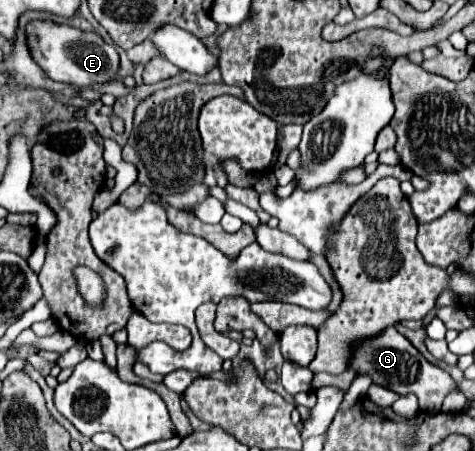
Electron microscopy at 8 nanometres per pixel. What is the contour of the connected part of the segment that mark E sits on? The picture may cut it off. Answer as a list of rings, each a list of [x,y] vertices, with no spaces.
[[[31,22],[27,26],[27,40],[33,60],[45,70],[45,74],[57,82],[67,82],[79,88],[111,84],[119,72],[119,54],[95,32],[81,32],[71,26],[59,26],[53,22]]]

